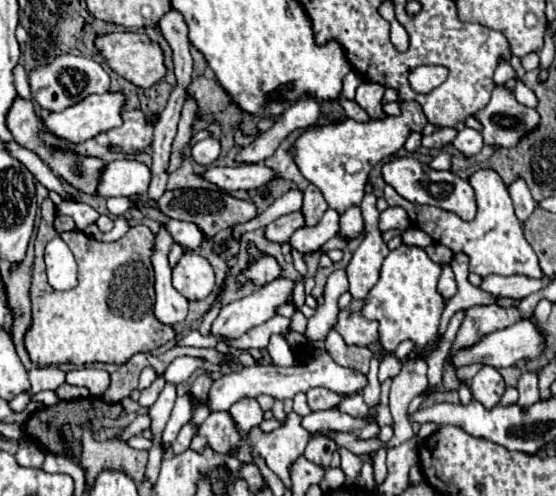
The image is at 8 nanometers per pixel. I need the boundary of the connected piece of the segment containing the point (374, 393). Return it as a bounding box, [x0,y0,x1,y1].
[362,360,380,408]

